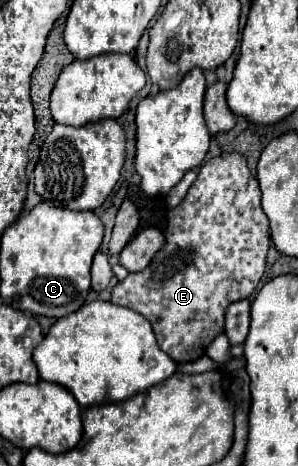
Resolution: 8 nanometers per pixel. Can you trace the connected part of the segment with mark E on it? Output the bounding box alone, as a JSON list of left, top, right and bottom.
[111,152,271,364]

